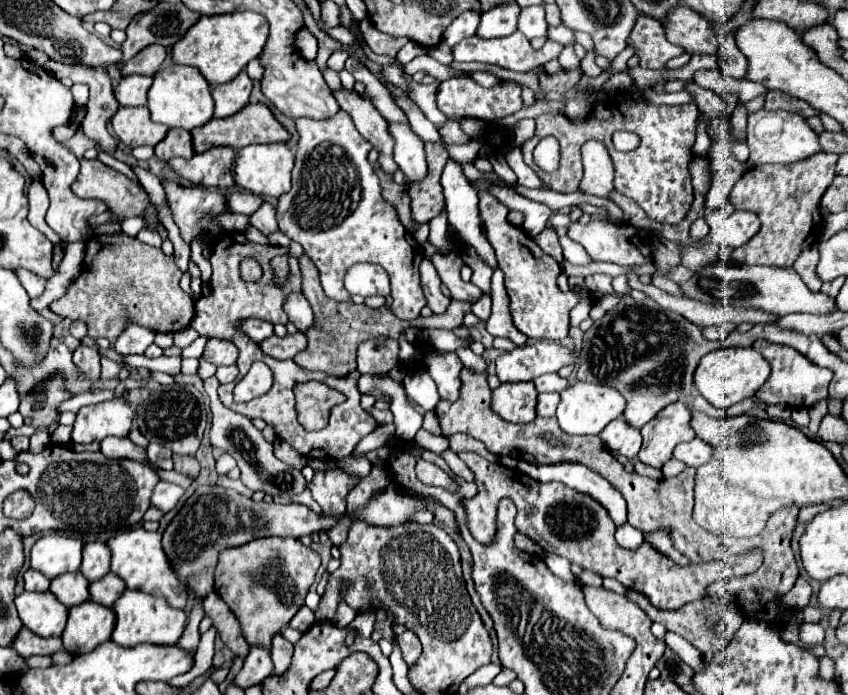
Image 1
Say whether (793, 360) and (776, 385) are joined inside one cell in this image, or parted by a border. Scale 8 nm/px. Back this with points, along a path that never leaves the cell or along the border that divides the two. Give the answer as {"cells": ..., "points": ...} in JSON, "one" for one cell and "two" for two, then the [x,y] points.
{"cells":"one","points":[[793,378]]}

